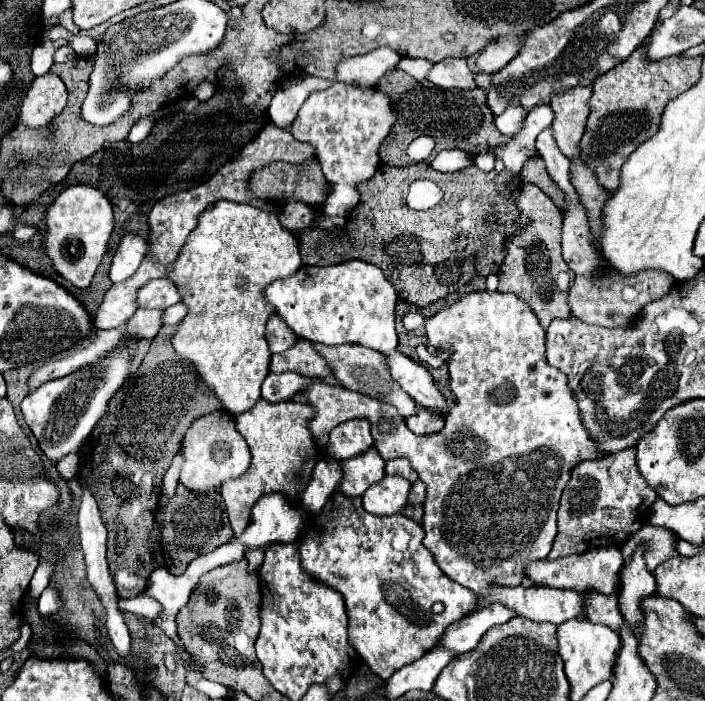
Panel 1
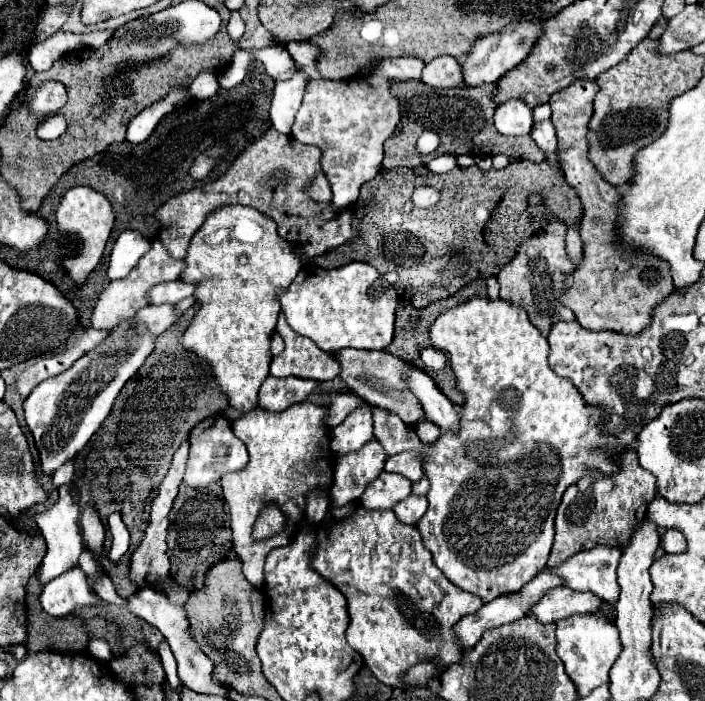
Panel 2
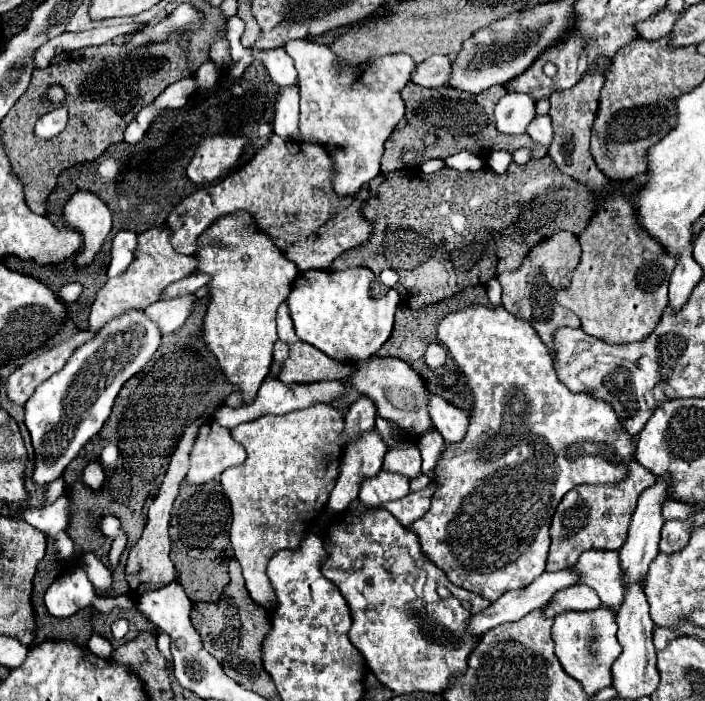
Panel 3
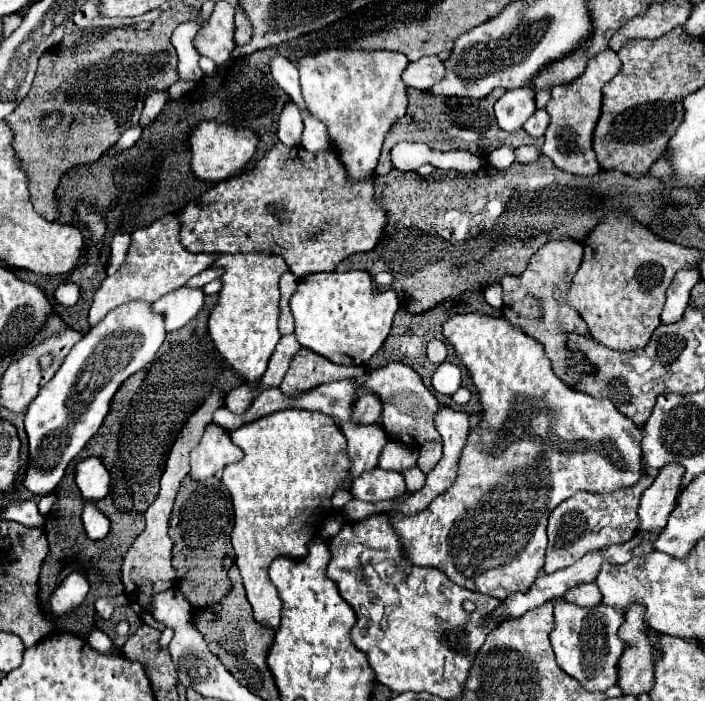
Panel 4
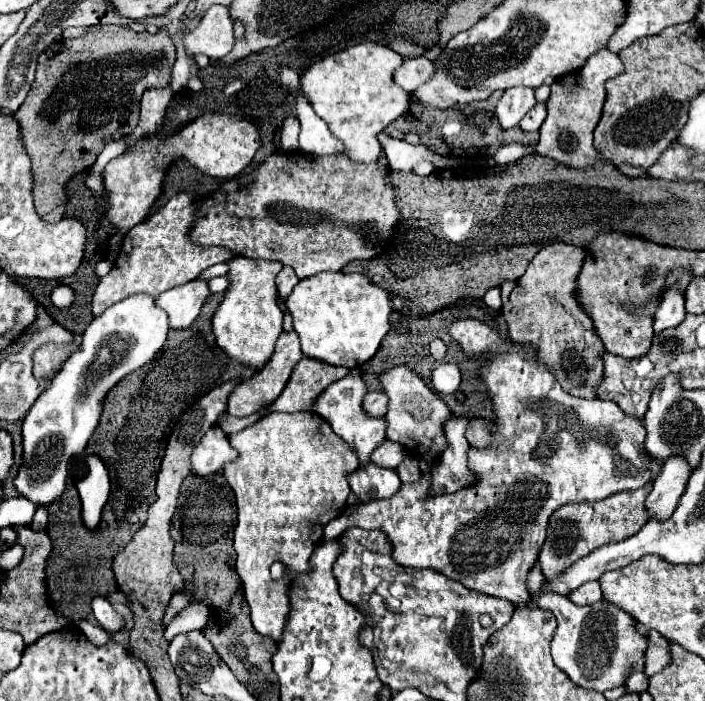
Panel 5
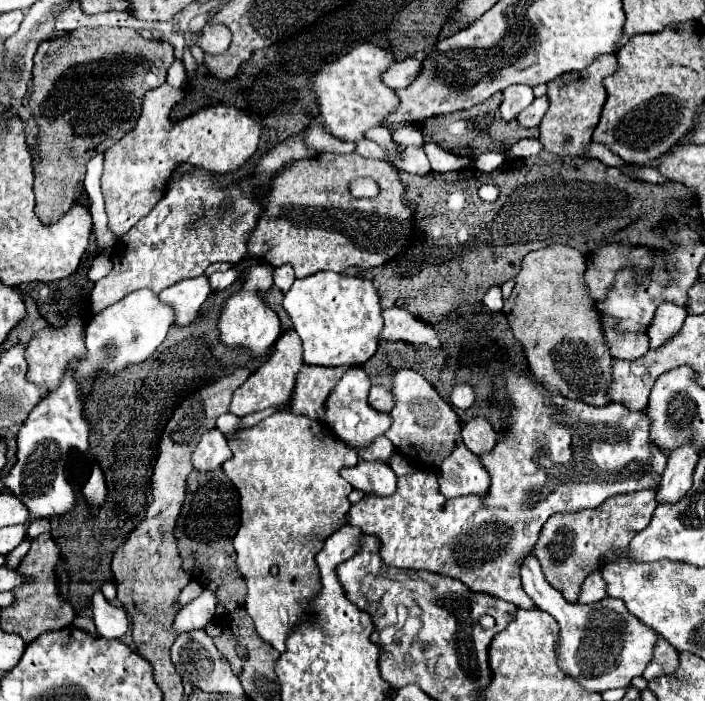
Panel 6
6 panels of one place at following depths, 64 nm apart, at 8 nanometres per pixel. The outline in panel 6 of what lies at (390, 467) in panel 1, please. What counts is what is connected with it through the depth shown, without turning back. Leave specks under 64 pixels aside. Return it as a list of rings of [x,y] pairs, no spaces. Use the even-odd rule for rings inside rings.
[[[380,436],[380,438],[376,438],[366,450],[358,450],[358,454],[360,454],[360,458],[364,458],[364,460],[388,462],[388,460],[396,454],[396,446],[394,446],[388,438]]]

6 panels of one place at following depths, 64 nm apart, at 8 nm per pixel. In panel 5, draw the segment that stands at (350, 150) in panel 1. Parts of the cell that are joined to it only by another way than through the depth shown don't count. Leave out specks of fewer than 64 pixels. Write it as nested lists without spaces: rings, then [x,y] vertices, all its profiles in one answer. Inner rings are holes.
[[[362,42],[346,50],[333,52],[304,68],[300,78],[302,90],[314,112],[318,112],[322,118],[326,114],[326,124],[332,132],[336,130],[334,136],[344,142],[344,154],[350,160],[364,164],[376,162],[380,156],[378,134],[408,110],[410,94],[406,94],[404,88],[392,80],[392,72],[402,62],[404,58],[386,46]]]

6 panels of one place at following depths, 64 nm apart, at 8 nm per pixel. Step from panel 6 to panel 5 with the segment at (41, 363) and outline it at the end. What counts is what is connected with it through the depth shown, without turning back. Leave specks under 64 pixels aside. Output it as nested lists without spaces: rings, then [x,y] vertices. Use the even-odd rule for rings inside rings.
[[[80,340],[74,342],[74,346],[56,346],[56,344],[48,344],[42,346],[34,352],[34,376],[52,376],[56,374],[62,364],[66,362],[66,358],[70,356],[70,352],[78,350]]]

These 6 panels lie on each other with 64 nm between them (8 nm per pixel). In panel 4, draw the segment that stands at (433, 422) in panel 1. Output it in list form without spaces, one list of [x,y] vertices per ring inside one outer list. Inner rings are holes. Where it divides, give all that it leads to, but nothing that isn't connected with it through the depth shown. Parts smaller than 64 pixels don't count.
[[[430,442],[430,444],[420,446],[418,468],[420,468],[424,474],[428,474],[428,472],[440,462],[440,456],[442,456],[442,442]]]

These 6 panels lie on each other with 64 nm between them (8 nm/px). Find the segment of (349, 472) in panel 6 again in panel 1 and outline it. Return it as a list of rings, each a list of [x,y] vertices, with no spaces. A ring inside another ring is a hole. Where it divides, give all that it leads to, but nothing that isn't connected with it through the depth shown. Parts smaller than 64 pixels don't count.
[[[386,476],[384,480],[368,488],[368,492],[364,492],[362,496],[364,510],[378,516],[402,514],[408,504],[408,490],[410,490],[408,480],[400,476]]]

